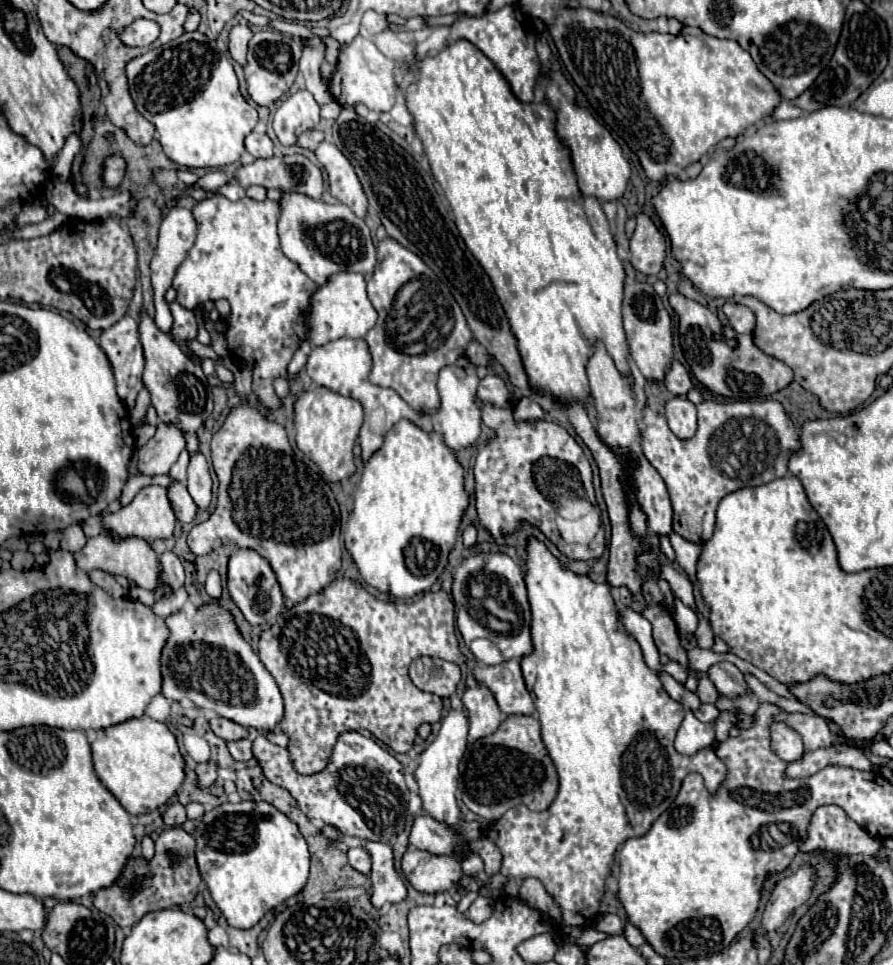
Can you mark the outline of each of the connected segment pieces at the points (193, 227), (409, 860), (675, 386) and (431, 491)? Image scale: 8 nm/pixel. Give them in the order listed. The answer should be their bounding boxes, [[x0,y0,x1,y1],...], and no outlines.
[[151,206,197,332],[401,848,463,894],[665,360,693,396],[345,420,467,598]]

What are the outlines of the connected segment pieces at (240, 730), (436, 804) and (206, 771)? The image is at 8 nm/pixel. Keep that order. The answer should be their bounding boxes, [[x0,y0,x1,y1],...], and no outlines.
[[209,718,249,742],[415,710,467,830],[197,764,217,788]]

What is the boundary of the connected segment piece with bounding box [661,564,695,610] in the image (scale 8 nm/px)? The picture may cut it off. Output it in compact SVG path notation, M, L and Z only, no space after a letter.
M661 566L661 576L671 584L671 588L675 590L675 594L677 594L677 598L683 602L683 604L687 604L687 606L691 606L693 610L695 610L695 600L693 600L693 588L691 588L691 582L685 578L685 576L681 576L677 570L673 570L671 566Z

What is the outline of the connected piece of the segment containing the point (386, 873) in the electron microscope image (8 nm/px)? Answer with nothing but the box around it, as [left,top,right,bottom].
[365,842,407,908]

